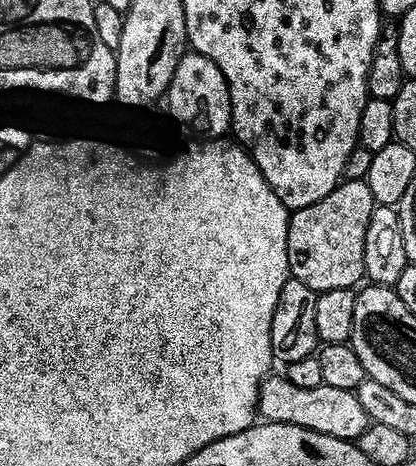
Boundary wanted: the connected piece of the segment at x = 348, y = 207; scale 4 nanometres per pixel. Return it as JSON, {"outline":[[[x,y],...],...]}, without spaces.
{"outline":[[[346,178],[335,189],[331,189],[331,193],[323,197],[323,201],[315,201],[315,205],[307,205],[292,212],[287,229],[287,265],[290,276],[303,281],[307,289],[318,293],[327,289],[356,288],[365,279],[363,241],[367,238],[367,221],[371,221],[374,206],[371,189],[364,179]]]}

